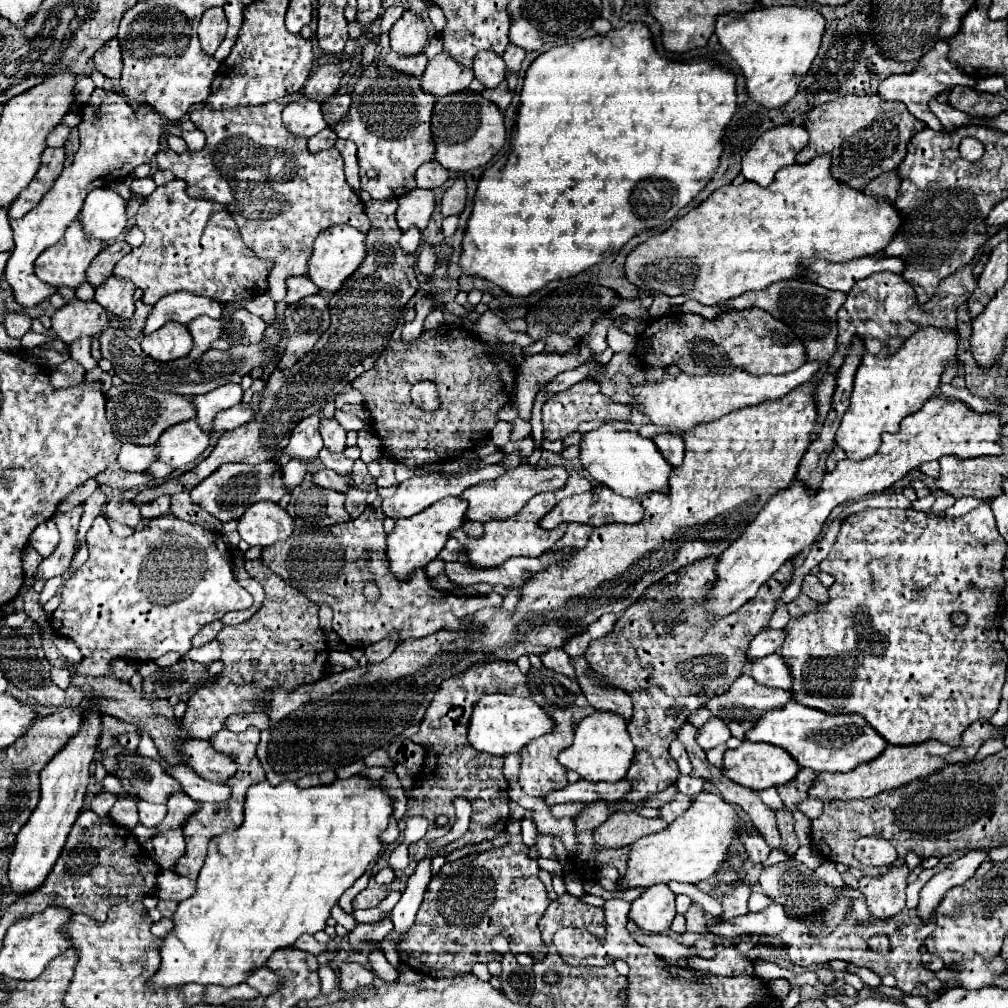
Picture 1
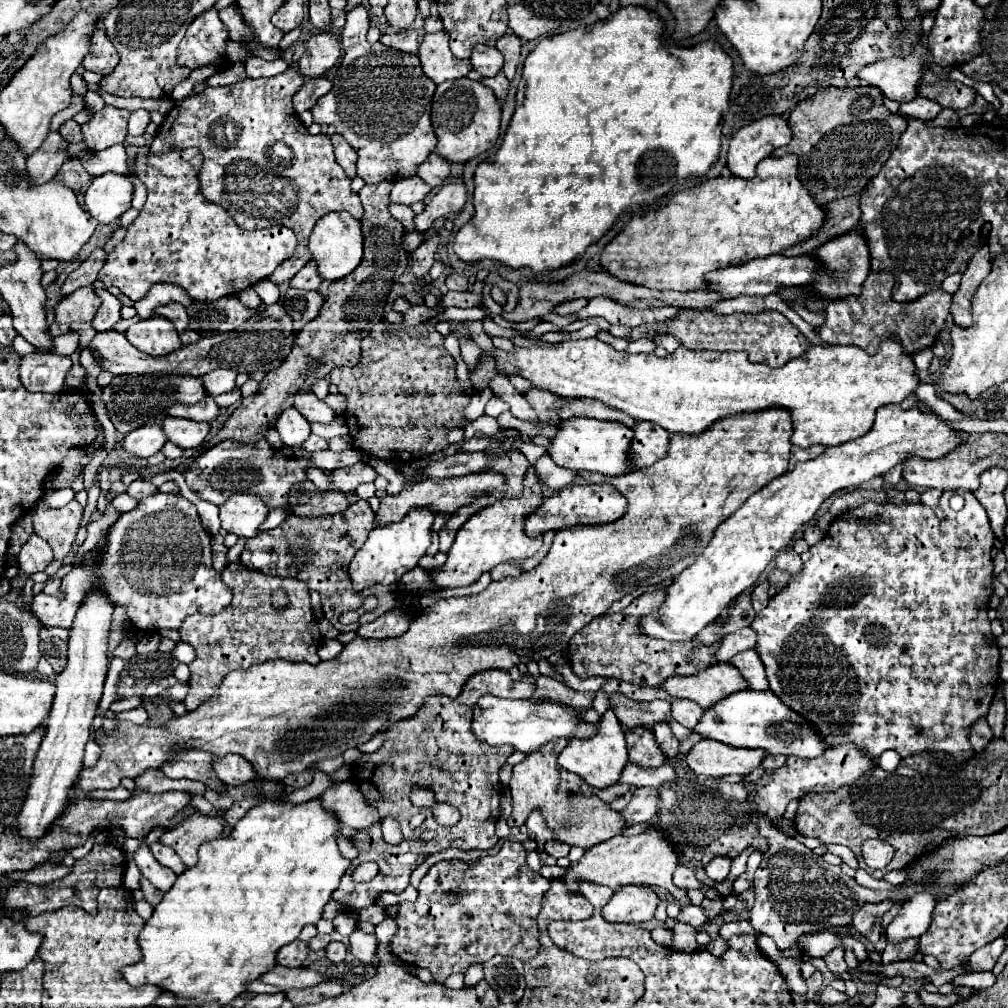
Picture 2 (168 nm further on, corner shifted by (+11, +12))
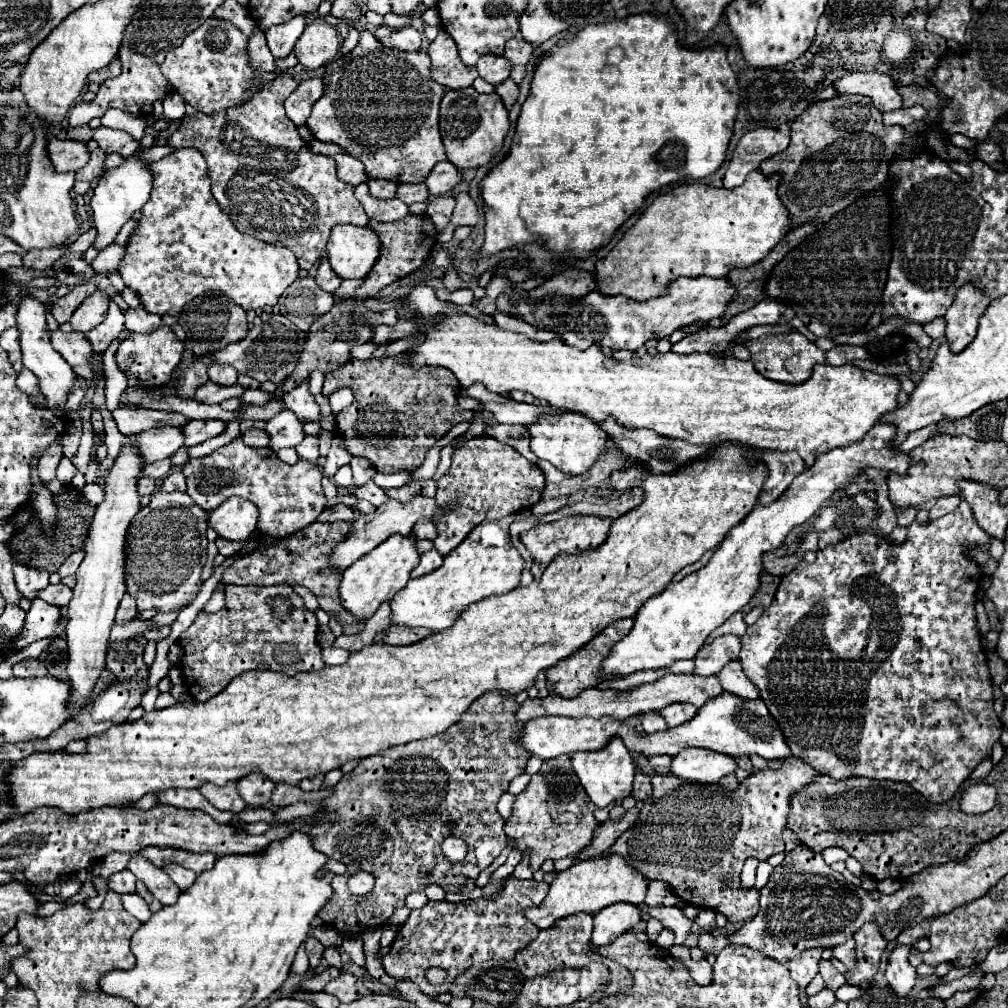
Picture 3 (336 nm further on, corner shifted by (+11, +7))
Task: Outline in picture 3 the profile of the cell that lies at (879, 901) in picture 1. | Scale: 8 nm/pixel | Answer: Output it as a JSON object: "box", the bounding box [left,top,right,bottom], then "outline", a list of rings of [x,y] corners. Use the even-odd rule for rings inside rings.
{"box":[846,923,888,985],"outline":[[[864,923],[860,931],[854,933],[856,941],[856,967],[846,971],[846,983],[848,985],[860,985],[862,981],[874,979],[882,953],[886,951],[888,941],[880,935],[880,929],[876,923]]]}

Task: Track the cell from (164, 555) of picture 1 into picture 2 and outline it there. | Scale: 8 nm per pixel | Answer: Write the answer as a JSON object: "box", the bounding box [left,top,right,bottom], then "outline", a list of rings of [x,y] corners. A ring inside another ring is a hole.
{"box":[31,494,232,634],"outline":[[[154,494],[150,498],[140,500],[140,504],[120,514],[120,518],[108,528],[108,544],[104,548],[94,548],[84,554],[82,562],[74,564],[70,572],[62,578],[62,598],[46,596],[42,591],[34,596],[31,612],[42,622],[42,626],[60,626],[70,628],[84,596],[92,592],[92,588],[102,588],[108,600],[114,606],[124,606],[128,612],[128,620],[140,634],[160,632],[164,628],[180,628],[184,618],[200,612],[200,614],[218,614],[232,602],[232,590],[224,584],[220,572],[212,566],[212,546],[210,532],[200,524],[200,516],[196,508],[180,494]]]}

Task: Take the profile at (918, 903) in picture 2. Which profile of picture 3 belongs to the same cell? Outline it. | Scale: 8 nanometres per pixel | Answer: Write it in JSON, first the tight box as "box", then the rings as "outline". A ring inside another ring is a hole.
{"box":[886,945,916,997],"outline":[[[900,945],[894,951],[890,951],[890,959],[886,963],[886,979],[890,989],[898,997],[910,997],[910,991],[916,981],[916,969],[908,963],[908,953],[910,947]]]}

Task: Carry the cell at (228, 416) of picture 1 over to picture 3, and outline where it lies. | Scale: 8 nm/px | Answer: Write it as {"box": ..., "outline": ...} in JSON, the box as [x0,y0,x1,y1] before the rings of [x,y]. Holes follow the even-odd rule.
{"box":[112,405,188,435],"outline":[[[132,405],[116,407],[112,411],[112,417],[122,435],[136,435],[136,433],[142,433],[144,429],[152,429],[160,425],[184,427],[184,423],[188,421],[180,413],[164,413],[164,411],[152,411],[152,409],[132,407]]]}

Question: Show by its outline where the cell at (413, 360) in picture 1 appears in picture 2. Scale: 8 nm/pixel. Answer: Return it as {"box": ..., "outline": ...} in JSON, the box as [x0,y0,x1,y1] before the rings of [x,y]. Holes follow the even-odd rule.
{"box":[330,328,470,462],"outline":[[[434,328],[370,332],[362,340],[360,362],[352,368],[344,366],[344,368],[334,368],[330,372],[330,382],[336,384],[338,390],[348,398],[346,422],[350,428],[354,448],[392,462],[418,460],[448,448],[448,438],[446,438],[448,432],[466,426],[462,412],[468,406],[470,396],[460,390],[454,360],[450,354],[446,354],[442,344],[444,336]]]}

